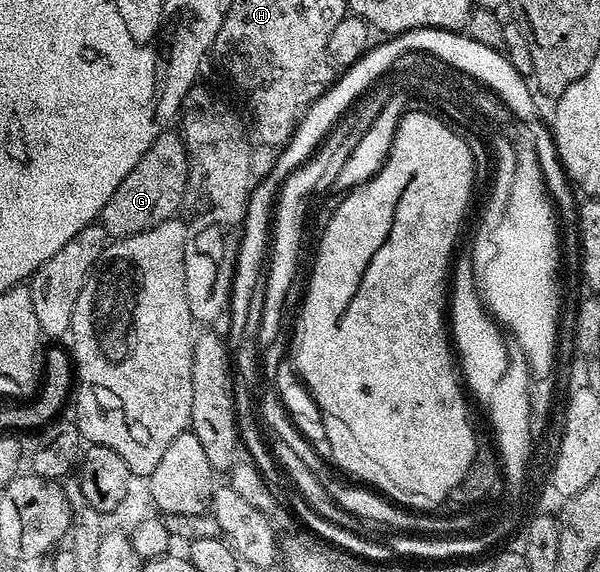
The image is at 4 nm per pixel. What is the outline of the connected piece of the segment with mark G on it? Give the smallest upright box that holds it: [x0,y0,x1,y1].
[101,130,189,238]

